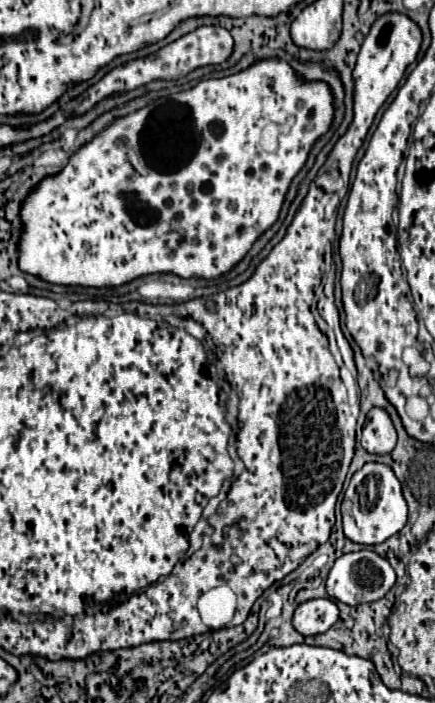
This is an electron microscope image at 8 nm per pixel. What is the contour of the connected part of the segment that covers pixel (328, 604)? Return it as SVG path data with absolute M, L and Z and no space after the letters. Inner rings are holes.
M311 599L301 603L293 615L293 627L301 635L325 633L339 619L337 603L331 599Z

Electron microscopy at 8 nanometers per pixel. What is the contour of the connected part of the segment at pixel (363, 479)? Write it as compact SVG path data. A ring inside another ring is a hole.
M379 461L365 463L351 477L349 489L345 491L341 503L341 515L343 515L343 531L355 543L377 545L389 539L391 535L399 533L407 523L407 501L403 497L401 483L393 473L393 469Z

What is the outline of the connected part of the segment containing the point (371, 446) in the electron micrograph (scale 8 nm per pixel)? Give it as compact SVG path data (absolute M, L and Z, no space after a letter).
M373 407L367 413L367 421L363 425L361 445L369 453L385 455L395 447L395 443L397 443L397 431L395 431L395 425L393 425L389 413L381 407Z

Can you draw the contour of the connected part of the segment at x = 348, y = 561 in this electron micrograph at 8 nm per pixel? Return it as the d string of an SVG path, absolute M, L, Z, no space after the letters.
M361 549L355 553L345 553L335 559L329 577L327 577L327 593L329 597L347 603L347 605L359 605L359 603L369 603L381 599L395 583L395 571L389 565L385 557L381 557L375 551Z

